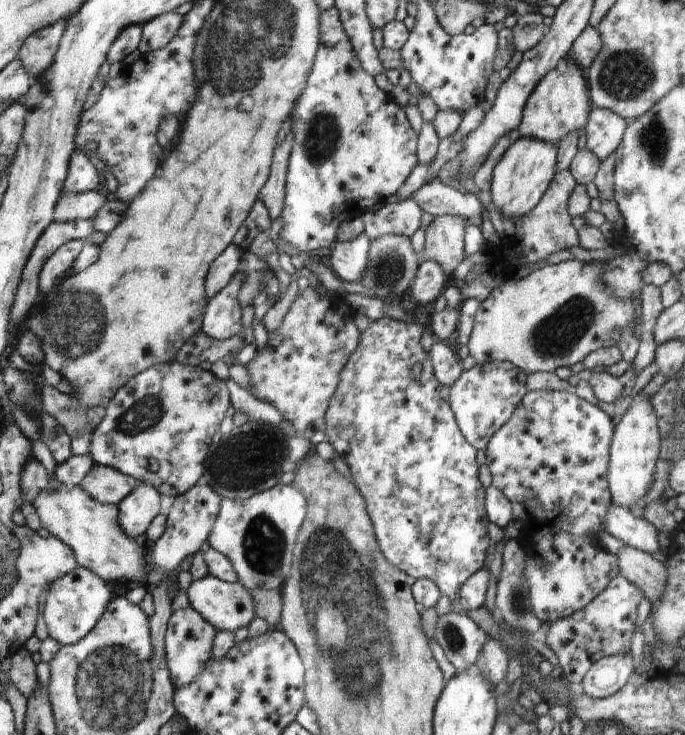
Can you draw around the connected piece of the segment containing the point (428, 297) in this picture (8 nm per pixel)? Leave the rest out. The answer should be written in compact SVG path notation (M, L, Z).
M421 259L416 277L409 289L410 298L415 305L426 306L444 294L448 283L446 274L434 260Z

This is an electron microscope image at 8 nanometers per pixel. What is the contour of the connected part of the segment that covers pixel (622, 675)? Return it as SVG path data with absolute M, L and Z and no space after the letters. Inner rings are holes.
M630 650L598 660L584 674L582 688L592 698L607 698L618 692L635 672L634 658Z

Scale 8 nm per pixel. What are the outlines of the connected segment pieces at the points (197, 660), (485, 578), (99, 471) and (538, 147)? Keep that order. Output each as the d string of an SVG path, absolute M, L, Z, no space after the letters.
M191 607L177 610L170 616L165 633L165 652L168 662L168 671L172 684L176 689L188 686L200 673L204 662L211 658L216 630L202 616Z
M480 568L464 586L460 586L458 590L458 604L453 604L451 611L465 614L468 610L477 610L485 603L486 592L489 584L489 579L493 576L490 570L483 570Z
M94 463L92 470L86 474L79 486L87 494L90 494L96 502L118 507L120 502L128 497L128 494L136 490L136 486L140 486L140 482L113 467Z
M520 137L506 150L494 168L490 186L490 200L498 212L510 219L519 219L536 208L557 173L557 148L548 142Z

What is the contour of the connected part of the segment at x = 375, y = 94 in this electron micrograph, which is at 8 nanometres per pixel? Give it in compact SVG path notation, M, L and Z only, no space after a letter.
M335 7L321 10L318 51L306 78L306 87L291 111L294 146L286 170L286 196L282 210L280 238L300 252L328 248L337 241L337 230L356 212L387 202L409 178L417 158L417 135L404 108L376 85L375 78L362 70L356 52L344 31Z

